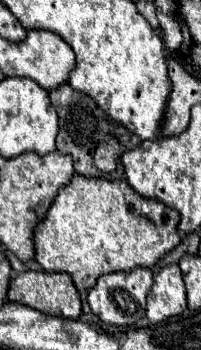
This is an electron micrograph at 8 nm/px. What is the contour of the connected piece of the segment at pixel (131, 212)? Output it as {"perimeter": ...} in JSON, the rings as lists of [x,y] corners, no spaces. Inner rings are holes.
{"perimeter":[[[74,174],[72,182],[58,192],[52,202],[48,216],[36,228],[36,256],[34,260],[46,272],[66,272],[72,276],[78,290],[92,290],[96,280],[108,272],[130,272],[134,268],[154,268],[168,252],[172,252],[182,236],[178,232],[180,212],[164,206],[158,200],[140,196],[126,180],[106,180],[106,178],[84,178]]]}

